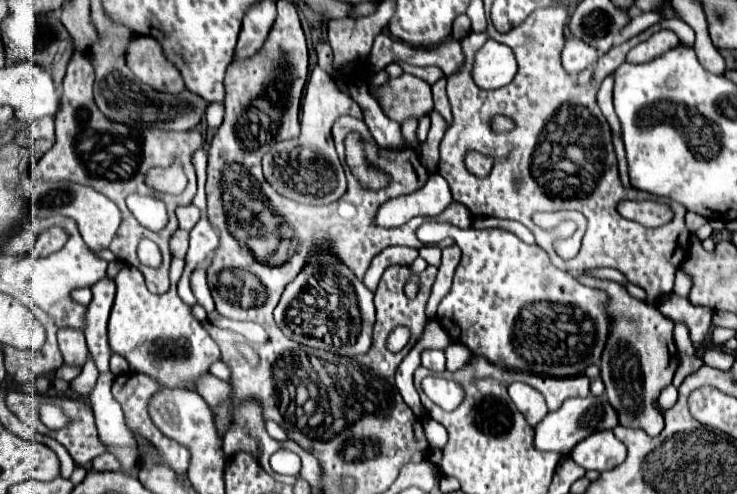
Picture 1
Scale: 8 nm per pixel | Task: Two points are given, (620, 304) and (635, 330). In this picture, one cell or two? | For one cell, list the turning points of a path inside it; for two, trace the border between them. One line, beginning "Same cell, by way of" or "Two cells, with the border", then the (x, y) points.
Same cell, by way of (623, 320)

